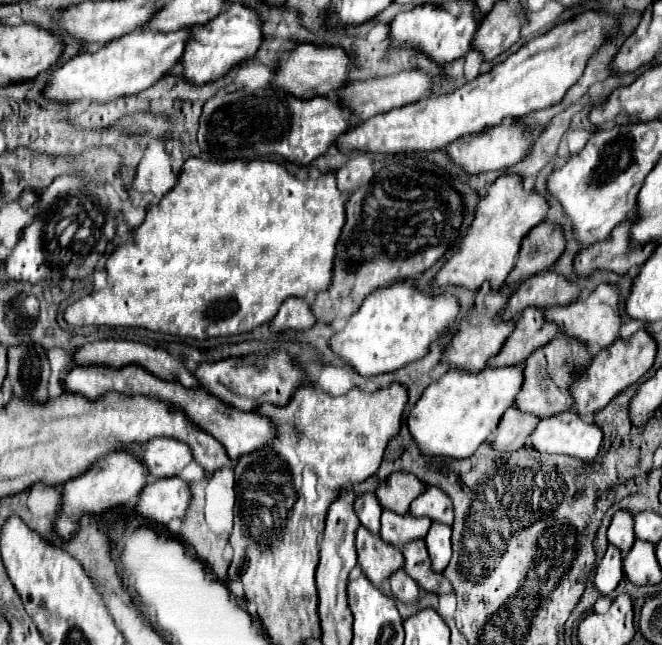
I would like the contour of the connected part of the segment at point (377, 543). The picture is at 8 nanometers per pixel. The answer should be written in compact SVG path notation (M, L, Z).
M364 526L356 530L356 550L358 564L366 578L374 582L374 586L380 586L382 580L386 580L394 570L404 564L404 556L398 548L384 544L378 534L368 532Z

